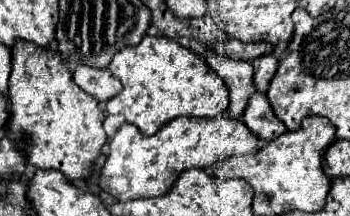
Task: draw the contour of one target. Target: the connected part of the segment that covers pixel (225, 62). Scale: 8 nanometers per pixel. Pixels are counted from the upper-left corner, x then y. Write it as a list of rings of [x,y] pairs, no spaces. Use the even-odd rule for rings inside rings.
[[[208,50],[204,58],[210,62],[210,66],[214,66],[214,70],[230,88],[230,106],[228,106],[230,118],[240,118],[248,106],[250,96],[256,92],[250,62],[230,60],[222,54],[214,54],[212,50]]]

